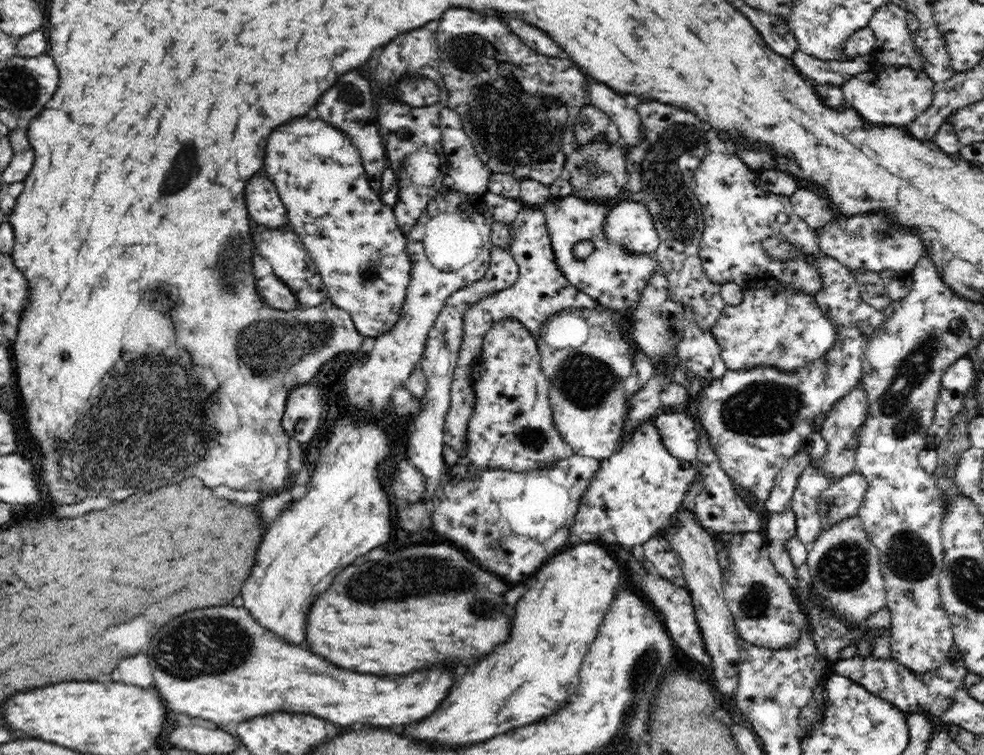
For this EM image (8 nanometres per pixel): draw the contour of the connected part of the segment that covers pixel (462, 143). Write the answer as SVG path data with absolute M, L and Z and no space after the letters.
M450 107L443 108L439 125L443 152L448 154L447 175L456 178L456 190L466 194L486 192L492 171L478 158L462 126L462 117Z

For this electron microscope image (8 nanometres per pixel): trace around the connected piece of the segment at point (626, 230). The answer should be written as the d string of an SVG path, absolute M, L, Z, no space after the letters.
M630 200L619 202L607 212L604 233L608 242L616 243L629 256L650 255L661 243L648 210Z

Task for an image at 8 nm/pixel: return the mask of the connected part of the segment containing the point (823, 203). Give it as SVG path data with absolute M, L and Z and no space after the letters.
M801 187L789 197L789 200L795 214L802 218L814 232L842 219L835 209L828 205L827 200L806 187Z

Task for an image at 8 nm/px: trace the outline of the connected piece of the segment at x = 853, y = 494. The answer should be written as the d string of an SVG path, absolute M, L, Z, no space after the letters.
M855 471L850 476L834 481L822 492L819 508L822 530L857 514L864 495L868 490L868 479Z

